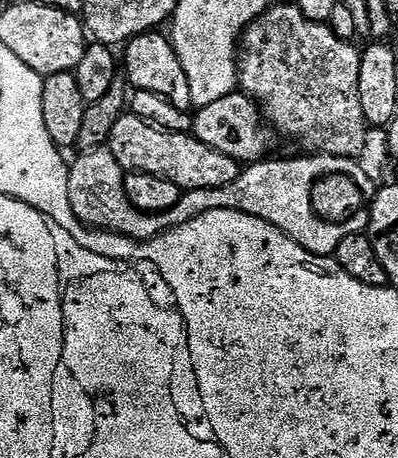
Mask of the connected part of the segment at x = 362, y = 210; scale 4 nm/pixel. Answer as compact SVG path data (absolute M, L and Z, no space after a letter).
M103 146L93 148L91 152L82 152L78 161L70 164L70 201L78 214L84 220L94 220L94 224L106 224L106 228L122 228L123 234L131 236L134 240L150 240L153 236L159 236L161 232L168 232L175 228L179 228L184 222L188 222L192 218L196 218L200 214L204 214L208 210L236 210L237 212L247 212L256 218L264 218L264 222L272 222L272 226L276 226L280 230L284 230L284 234L288 234L297 244L304 246L304 250L308 250L317 256L333 257L334 251L340 246L340 242L344 242L344 238L348 238L348 234L356 234L357 232L366 232L370 227L370 203L374 201L376 191L376 183L358 165L357 159L349 156L327 156L325 154L306 154L310 156L294 156L291 160L274 160L275 158L267 158L258 164L251 164L241 169L240 175L236 178L236 182L232 182L228 186L220 186L219 188L205 188L204 190L192 190L191 192L183 191L180 202L176 202L176 206L172 206L172 210L167 212L142 212L139 208L134 207L134 203L128 198L126 193L126 177L127 173L120 166L120 162L116 160L109 147Z

